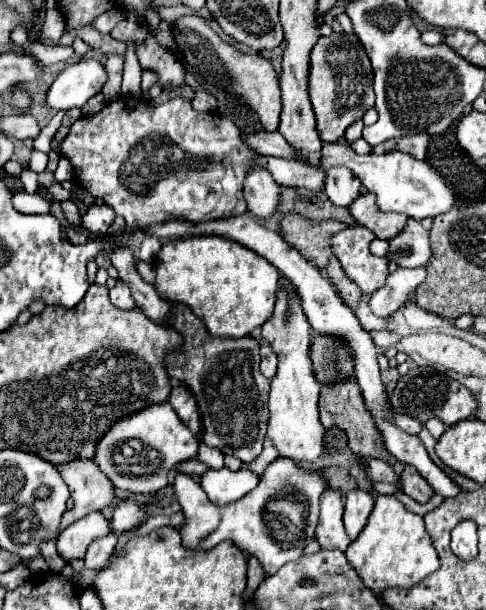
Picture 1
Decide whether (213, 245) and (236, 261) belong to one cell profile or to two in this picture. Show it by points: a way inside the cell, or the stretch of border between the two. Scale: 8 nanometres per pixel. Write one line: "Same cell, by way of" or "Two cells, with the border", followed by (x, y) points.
Same cell, by way of (224, 253)

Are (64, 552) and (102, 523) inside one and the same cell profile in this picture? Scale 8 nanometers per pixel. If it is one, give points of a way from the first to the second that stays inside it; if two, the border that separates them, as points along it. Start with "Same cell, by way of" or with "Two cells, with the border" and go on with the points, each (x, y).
Same cell, by way of (81, 538)

